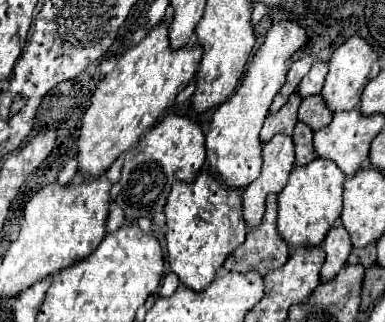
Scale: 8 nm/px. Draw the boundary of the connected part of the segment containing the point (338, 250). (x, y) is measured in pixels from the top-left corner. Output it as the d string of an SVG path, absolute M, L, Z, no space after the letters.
M334 226L330 228L330 232L326 234L326 240L322 244L324 252L326 252L326 262L322 266L320 272L320 280L322 282L330 282L344 266L352 246L350 246L350 238L346 234L346 230L342 226Z

